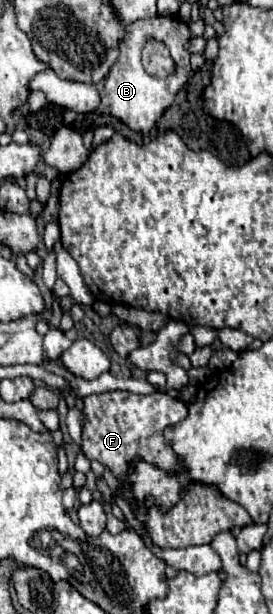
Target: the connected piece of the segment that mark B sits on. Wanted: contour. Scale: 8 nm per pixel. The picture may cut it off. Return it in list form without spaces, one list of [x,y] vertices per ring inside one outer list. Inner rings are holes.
[[[155,16],[147,20],[135,20],[125,26],[125,38],[119,42],[119,58],[111,66],[109,76],[105,78],[105,92],[101,92],[101,104],[99,112],[111,114],[125,122],[131,130],[149,134],[149,130],[155,126],[155,122],[163,116],[163,112],[173,104],[179,90],[185,88],[185,84],[191,78],[191,66],[189,66],[189,52],[185,48],[185,42],[191,38],[189,26],[181,22],[179,18],[167,18],[167,16]],[[149,38],[161,40],[169,50],[177,64],[177,72],[165,80],[149,76],[141,66],[141,50],[147,44]]]

